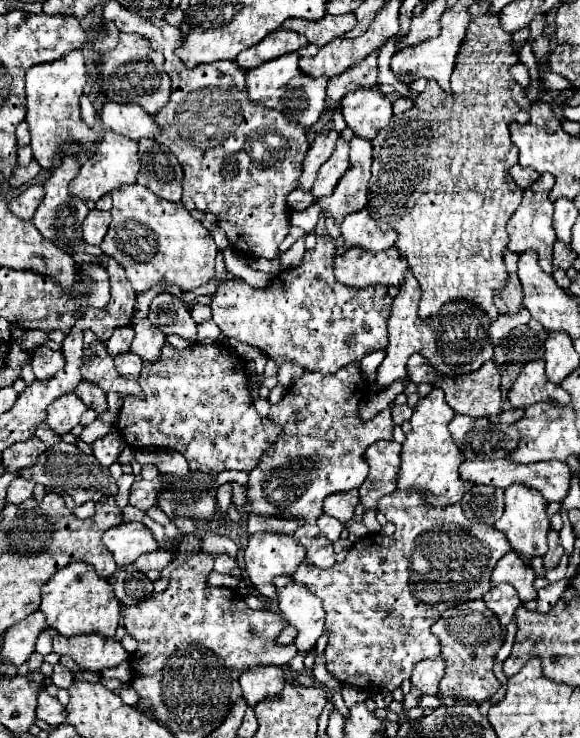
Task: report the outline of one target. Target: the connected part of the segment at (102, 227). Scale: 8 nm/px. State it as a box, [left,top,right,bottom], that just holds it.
[82,210,110,246]

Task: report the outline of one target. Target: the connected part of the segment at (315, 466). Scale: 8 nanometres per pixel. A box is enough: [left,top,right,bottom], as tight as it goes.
[244,362,394,568]

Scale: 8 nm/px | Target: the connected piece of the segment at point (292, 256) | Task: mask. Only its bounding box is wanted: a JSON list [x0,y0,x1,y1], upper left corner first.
[280,236,306,268]

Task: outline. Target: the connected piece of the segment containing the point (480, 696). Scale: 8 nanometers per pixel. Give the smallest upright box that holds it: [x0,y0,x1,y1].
[432,598,504,708]

